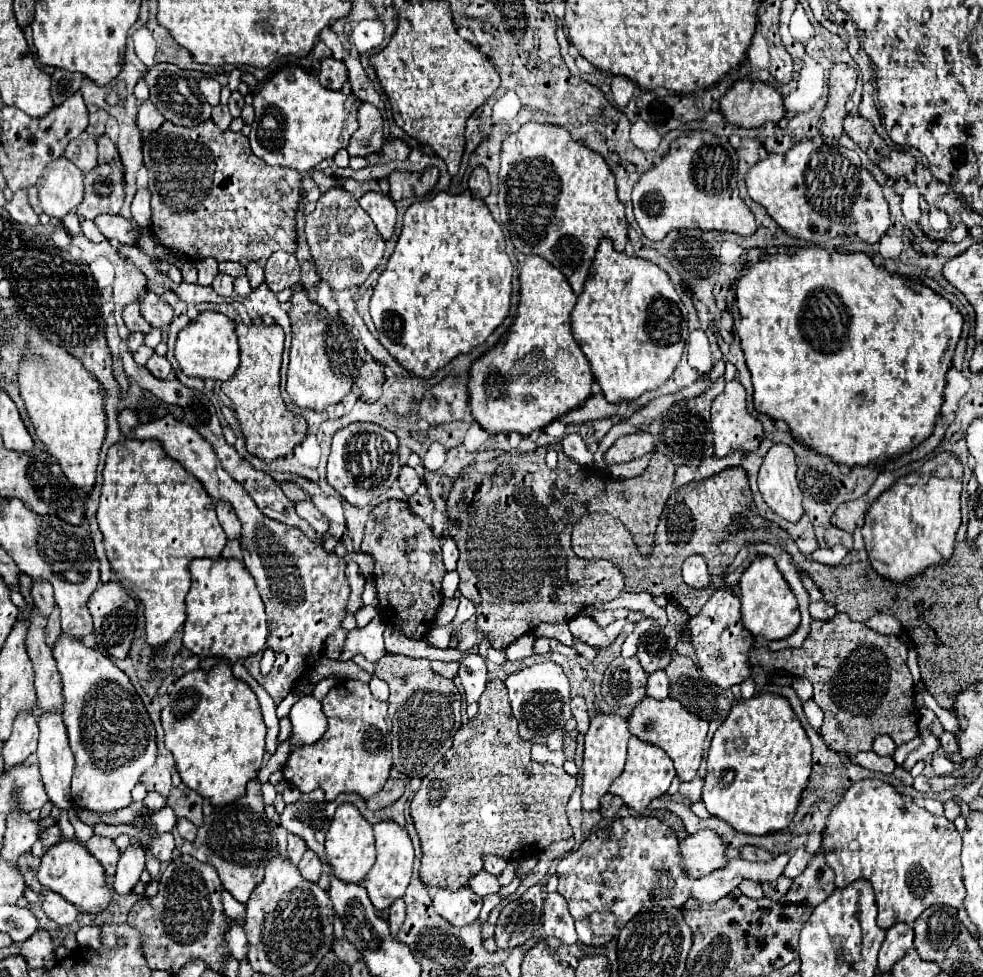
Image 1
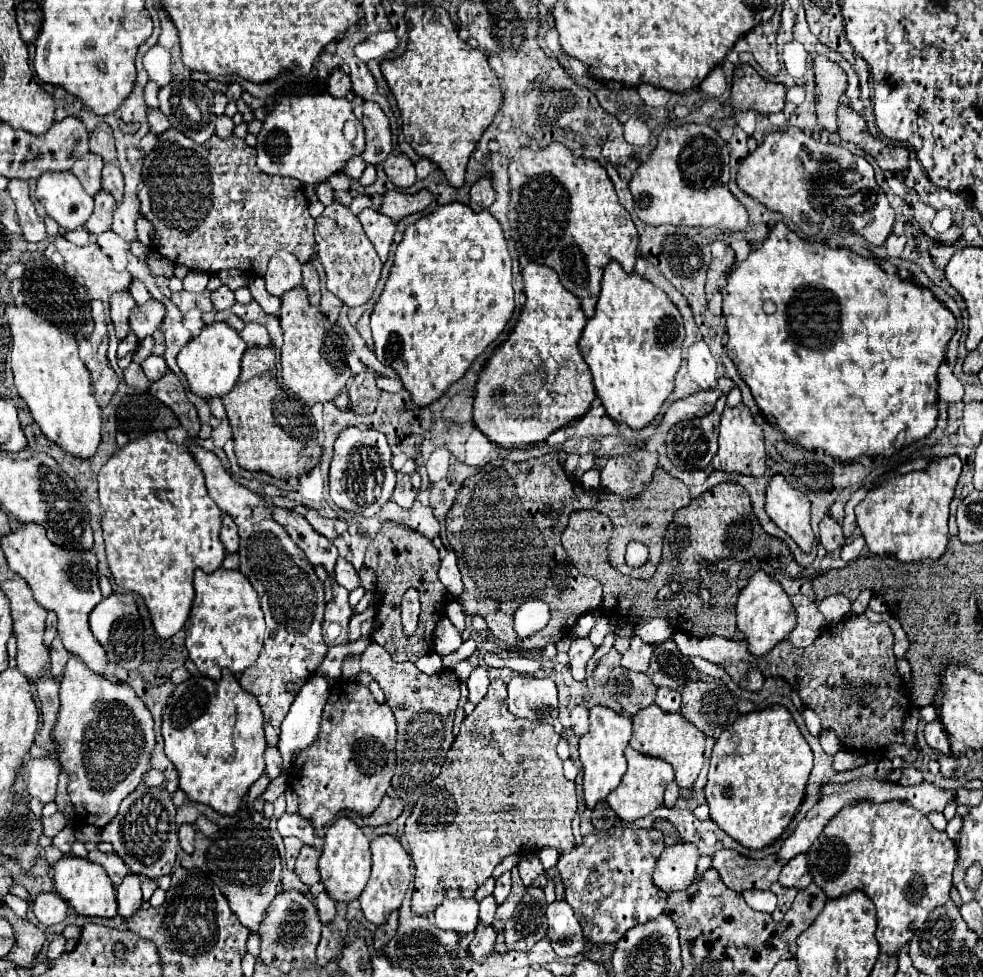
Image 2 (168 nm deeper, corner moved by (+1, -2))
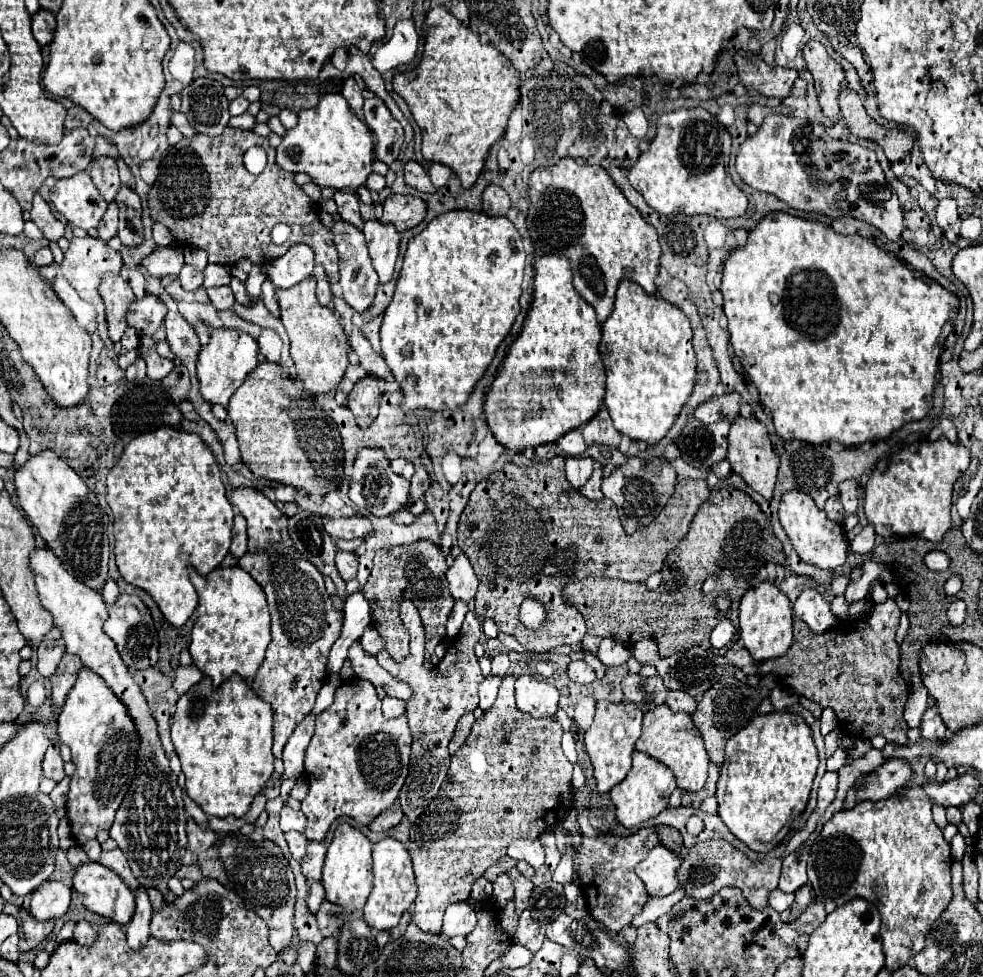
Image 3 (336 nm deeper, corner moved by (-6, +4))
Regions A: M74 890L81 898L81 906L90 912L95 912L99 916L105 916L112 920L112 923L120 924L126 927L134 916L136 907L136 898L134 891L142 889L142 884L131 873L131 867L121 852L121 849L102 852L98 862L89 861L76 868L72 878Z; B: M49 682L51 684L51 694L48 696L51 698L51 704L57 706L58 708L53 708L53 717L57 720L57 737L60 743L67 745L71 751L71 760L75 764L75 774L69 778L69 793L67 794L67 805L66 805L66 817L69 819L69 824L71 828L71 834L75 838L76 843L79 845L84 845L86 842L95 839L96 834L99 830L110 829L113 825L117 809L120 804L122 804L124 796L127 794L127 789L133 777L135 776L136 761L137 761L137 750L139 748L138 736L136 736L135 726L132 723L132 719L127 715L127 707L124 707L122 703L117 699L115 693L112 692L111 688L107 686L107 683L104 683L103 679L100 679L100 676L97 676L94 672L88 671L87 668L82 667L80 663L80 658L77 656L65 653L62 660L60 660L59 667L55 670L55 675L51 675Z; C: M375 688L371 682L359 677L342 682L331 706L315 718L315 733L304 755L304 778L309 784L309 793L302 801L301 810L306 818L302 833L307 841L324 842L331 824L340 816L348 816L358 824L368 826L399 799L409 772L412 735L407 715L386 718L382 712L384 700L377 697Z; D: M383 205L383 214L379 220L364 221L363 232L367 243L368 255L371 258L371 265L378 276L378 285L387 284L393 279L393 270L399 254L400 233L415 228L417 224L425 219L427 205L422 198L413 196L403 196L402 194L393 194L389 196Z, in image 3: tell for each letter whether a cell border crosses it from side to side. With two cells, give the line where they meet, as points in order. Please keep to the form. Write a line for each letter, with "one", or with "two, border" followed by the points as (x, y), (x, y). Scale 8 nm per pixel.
A: two, border (97, 862), (102, 863), (113, 871), (133, 891)
B: two, border (81, 666), (76, 675), (76, 680), (66, 695), (56, 718)
C: one
D: two, border (377, 220), (381, 223), (390, 223), (400, 232)

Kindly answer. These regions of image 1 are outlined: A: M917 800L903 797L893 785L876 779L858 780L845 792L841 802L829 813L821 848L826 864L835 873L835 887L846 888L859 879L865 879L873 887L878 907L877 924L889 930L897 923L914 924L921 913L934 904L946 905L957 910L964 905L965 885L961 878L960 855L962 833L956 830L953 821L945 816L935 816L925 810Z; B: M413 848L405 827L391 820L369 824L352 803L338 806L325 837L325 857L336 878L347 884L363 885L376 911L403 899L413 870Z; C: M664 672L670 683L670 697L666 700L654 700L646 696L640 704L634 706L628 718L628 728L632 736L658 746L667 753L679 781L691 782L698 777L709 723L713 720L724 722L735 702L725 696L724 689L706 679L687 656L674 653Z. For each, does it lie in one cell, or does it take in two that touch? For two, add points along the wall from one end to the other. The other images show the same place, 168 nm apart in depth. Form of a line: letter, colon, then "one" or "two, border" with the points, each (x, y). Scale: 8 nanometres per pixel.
A: one
B: two, border (373, 825), (375, 858), (361, 883)
C: two, border (669, 697), (673, 697), (688, 711), (708, 723)

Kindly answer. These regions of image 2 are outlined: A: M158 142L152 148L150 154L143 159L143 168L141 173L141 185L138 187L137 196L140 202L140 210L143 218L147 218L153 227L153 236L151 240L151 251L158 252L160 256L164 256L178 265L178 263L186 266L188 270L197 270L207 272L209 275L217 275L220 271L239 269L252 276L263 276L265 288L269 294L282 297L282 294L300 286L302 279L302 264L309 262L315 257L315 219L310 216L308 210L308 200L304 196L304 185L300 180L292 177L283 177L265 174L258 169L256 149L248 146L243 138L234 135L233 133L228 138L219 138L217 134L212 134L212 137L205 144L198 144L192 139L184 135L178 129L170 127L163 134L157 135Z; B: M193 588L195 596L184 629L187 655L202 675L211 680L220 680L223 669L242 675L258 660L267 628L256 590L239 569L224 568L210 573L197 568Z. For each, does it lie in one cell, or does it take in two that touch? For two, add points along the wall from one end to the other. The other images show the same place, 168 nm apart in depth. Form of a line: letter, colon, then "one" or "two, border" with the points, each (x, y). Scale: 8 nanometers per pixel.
A: two, border (302, 263), (291, 253), (282, 249), (267, 262), (263, 275)
B: one

